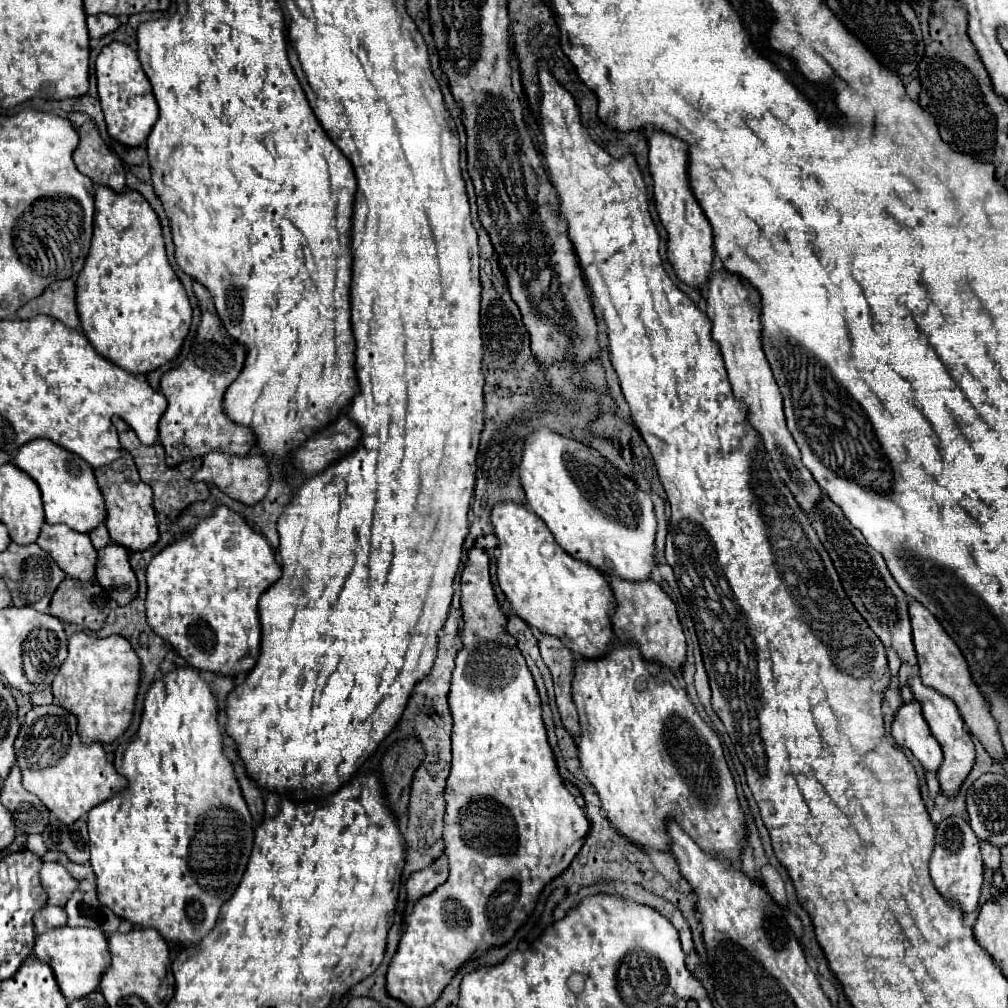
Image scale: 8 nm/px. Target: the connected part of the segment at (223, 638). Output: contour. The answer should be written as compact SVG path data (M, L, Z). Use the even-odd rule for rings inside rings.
M217 506L209 516L199 520L185 538L165 546L147 566L147 622L155 634L167 640L193 668L223 676L249 672L255 666L261 644L259 598L279 576L281 568L267 538L255 532L237 512L227 506Z

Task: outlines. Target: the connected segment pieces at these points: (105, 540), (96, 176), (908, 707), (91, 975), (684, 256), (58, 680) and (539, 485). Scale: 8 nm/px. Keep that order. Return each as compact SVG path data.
M101 524L101 526L97 526L97 528L93 528L91 532L89 532L89 538L91 538L91 542L93 542L93 546L99 550L99 548L103 548L103 546L107 546L109 542L111 542L111 538L109 538L109 532L107 532L107 528Z
M85 122L79 130L79 146L73 152L77 170L89 176L95 184L109 186L115 192L125 188L125 170L117 156L111 154L107 144L101 140L95 122Z
M913 702L903 704L893 720L891 736L899 746L905 746L913 752L913 756L921 762L925 772L937 772L943 754L937 740L931 736L927 722L921 718L921 706Z
M85 926L51 928L37 936L33 952L41 962L51 966L55 980L61 988L61 994L65 996L67 1002L73 1002L75 998L91 994L99 986L99 978L103 970L109 966L107 936L97 928L85 928Z
M653 128L649 132L649 172L653 176L655 208L669 234L667 258L683 282L699 288L707 280L713 264L713 230L689 186L687 168L689 146L681 138Z
M75 632L67 640L67 646L67 660L53 678L55 702L77 716L83 742L113 742L127 730L133 716L139 658L123 636L95 638L85 632Z
M541 426L535 432L531 432L529 438L525 438L525 442L523 442L523 454L521 454L521 466L519 466L519 480L521 480L521 486L523 486L525 496L527 496L527 506L547 524L547 528L555 536L557 544L565 552L569 552L571 556L575 556L575 558L579 558L579 560L595 566L601 572L613 572L613 574L617 574L617 576L621 576L625 580L645 580L645 578L649 578L651 564L655 562L655 552L653 552L655 546L653 546L653 542L655 542L655 530L657 530L657 520L655 520L655 514L653 514L653 502L651 502L651 498L643 490L639 490L635 486L633 480L629 480L627 476L623 476L611 464L609 464L609 478L607 478L607 460L601 458L601 454L597 450L593 450L593 448L589 448L589 446L577 442L577 440L571 440L571 438L567 438L563 434L557 434L549 426Z

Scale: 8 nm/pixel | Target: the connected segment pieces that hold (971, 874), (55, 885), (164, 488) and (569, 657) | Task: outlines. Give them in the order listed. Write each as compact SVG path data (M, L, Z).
M957 816L945 818L937 824L935 848L929 860L929 872L935 888L945 896L959 902L963 912L975 912L979 904L981 884L983 884L983 860L979 854L979 840L973 834L971 826Z
M43 862L39 876L49 898L47 904L65 906L69 894L73 894L73 890L77 888L77 880L57 862Z
M113 416L113 424L119 432L119 440L121 440L121 446L133 456L137 468L139 468L139 476L141 476L141 482L149 484L153 488L153 506L157 512L163 512L167 514L171 520L175 520L179 516L179 512L183 508L187 508L191 502L195 500L201 500L201 498L207 498L207 494L197 494L195 490L195 484L191 482L191 476L199 470L201 466L201 458L193 458L193 460L185 460L177 466L167 466L165 464L165 450L161 444L151 444L151 446L145 446L143 442L139 442L137 434L131 430L131 426L127 422L123 422L119 416Z
M541 634L539 650L541 650L541 658L547 664L547 668L551 670L551 676L555 682L555 698L557 698L557 708L559 708L561 720L569 734L579 736L577 710L571 700L571 678L573 678L575 656L557 636L551 636L551 634Z

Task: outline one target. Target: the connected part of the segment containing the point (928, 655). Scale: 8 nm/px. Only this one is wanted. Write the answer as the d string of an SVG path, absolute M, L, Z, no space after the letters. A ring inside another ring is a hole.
M917 600L909 602L909 616L911 616L912 638L915 642L921 680L925 682L925 686L931 686L939 694L951 698L955 702L955 706L959 708L969 732L979 738L979 742L987 748L987 752L995 760L1001 760L1005 756L1005 752L1003 752L1003 746L1001 746L1001 740L999 740L999 734L997 734L997 722L989 714L989 706L987 706L985 698L981 696L981 692L977 690L961 650L949 638L949 634L943 630L939 620L921 602L917 602Z

